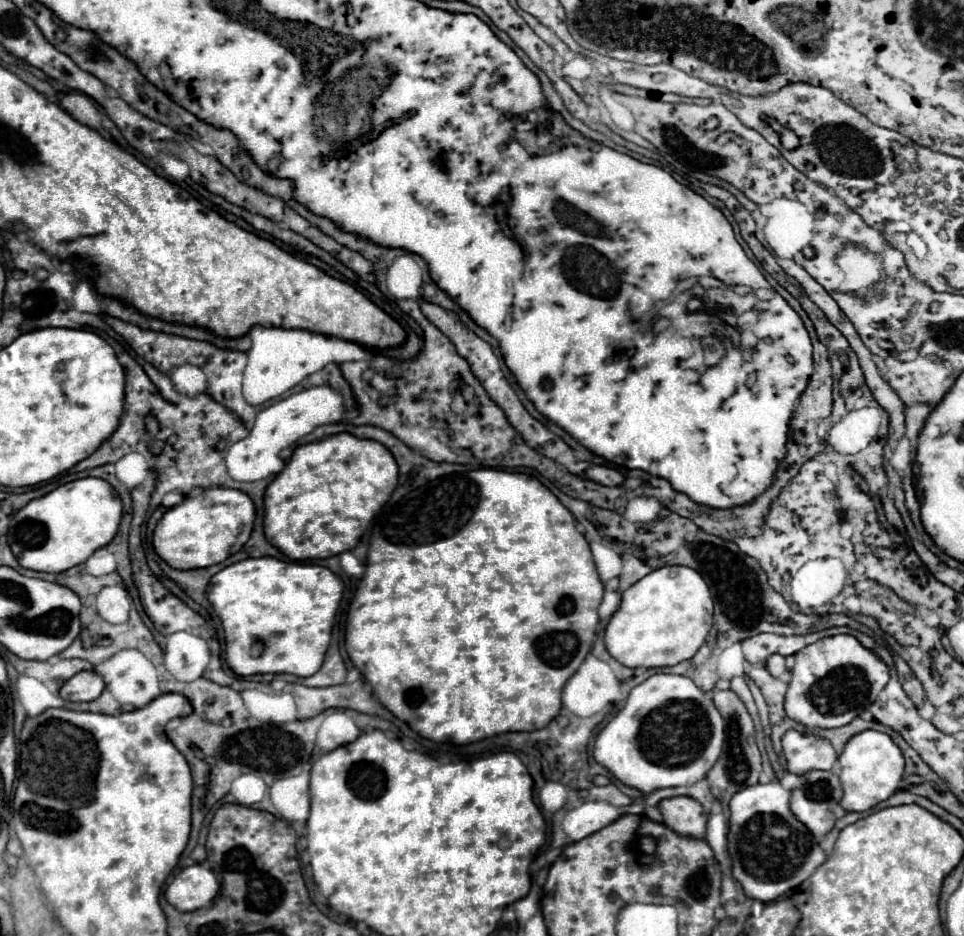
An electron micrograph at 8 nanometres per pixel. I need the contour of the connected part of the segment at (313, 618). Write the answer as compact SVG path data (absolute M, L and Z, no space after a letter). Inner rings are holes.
M259 557L237 561L211 579L207 599L213 611L219 615L225 631L227 665L235 675L249 677L257 673L291 673L297 677L309 677L319 671L323 657L329 649L331 629L339 601L343 597L343 581L321 565L279 561L275 557ZM253 645L261 645L261 655L253 655Z

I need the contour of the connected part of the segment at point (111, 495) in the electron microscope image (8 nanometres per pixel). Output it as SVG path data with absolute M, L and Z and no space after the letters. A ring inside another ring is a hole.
M83 477L29 501L9 523L7 543L25 569L61 573L85 563L95 549L105 547L121 521L121 499L103 479Z

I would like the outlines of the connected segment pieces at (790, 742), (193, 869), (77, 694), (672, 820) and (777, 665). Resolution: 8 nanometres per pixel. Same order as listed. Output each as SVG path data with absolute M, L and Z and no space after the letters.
M789 729L783 735L783 747L785 747L785 759L789 773L803 775L813 769L833 769L837 761L837 753L833 745L817 737L813 733L801 733L795 729Z
M201 863L185 867L165 889L165 899L179 911L209 907L219 891L213 871Z
M83 671L71 677L63 687L61 687L61 697L67 701L93 701L103 693L103 677L95 671Z
M671 797L659 803L659 811L663 813L663 821L669 829L679 835L689 837L705 837L707 815L699 801L693 797Z
M771 655L771 657L767 659L767 671L769 671L773 677L779 677L781 673L785 673L785 671L787 671L787 667L785 667L785 657L783 657L783 655Z

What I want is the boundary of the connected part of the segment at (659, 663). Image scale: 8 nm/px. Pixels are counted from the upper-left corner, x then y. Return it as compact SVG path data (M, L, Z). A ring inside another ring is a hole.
M685 565L661 567L639 579L623 593L623 601L605 629L605 647L611 657L615 657L621 665L631 669L669 667L691 659L703 645L711 625L713 625L713 599L709 585L703 581L703 577L695 569Z

